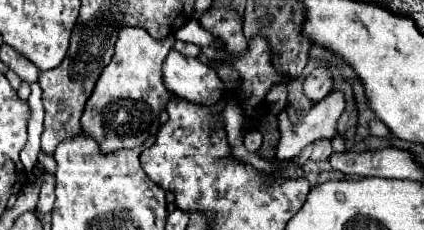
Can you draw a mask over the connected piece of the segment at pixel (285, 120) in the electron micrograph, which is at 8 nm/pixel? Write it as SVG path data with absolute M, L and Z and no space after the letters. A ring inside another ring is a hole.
M331 91L323 101L315 103L309 111L309 117L303 123L295 125L285 111L279 113L280 140L276 157L279 160L292 160L301 153L309 143L335 137L337 135L337 119L345 109L345 95L341 91Z

